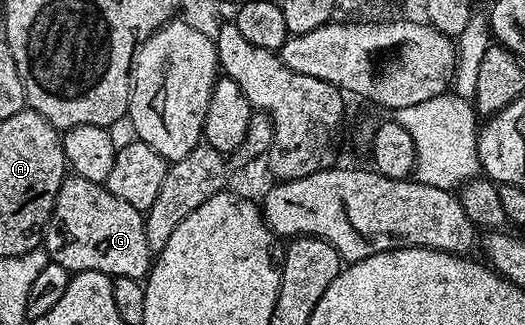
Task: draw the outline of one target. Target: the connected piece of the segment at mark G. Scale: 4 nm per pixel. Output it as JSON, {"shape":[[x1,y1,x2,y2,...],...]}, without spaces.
{"shape":[[69,174,54,201,52,219,44,233,43,248,51,262,62,265,69,273,97,271,109,277,130,277,143,280,152,269,154,253,146,241,145,212,134,209,122,197,114,197,103,183,86,181,86,177]]}

